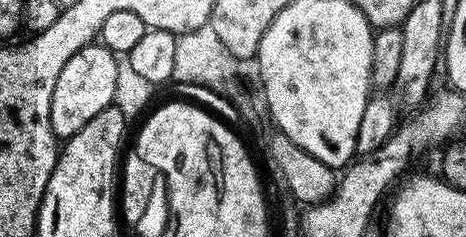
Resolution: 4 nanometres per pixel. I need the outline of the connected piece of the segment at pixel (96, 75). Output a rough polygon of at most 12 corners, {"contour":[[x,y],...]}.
{"contour":[[96,41],[62,65],[50,125],[67,141],[113,106],[116,55]]}

